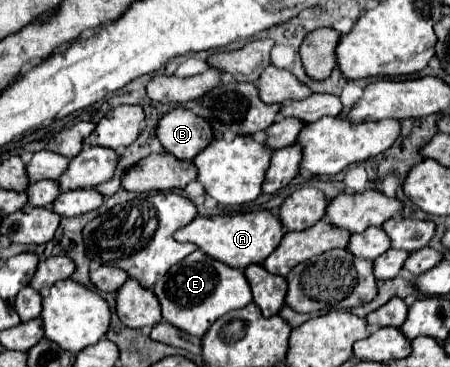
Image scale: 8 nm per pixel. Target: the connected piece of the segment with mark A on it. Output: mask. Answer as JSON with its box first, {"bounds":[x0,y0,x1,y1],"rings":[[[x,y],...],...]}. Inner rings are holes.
{"bounds":[174,211,284,269],"rings":[[[250,211],[250,213],[234,213],[234,215],[216,215],[216,217],[196,217],[186,227],[174,233],[174,239],[180,243],[194,243],[208,257],[222,261],[224,265],[232,265],[236,269],[244,269],[252,263],[262,263],[282,241],[284,229],[278,217],[270,211]]]}

